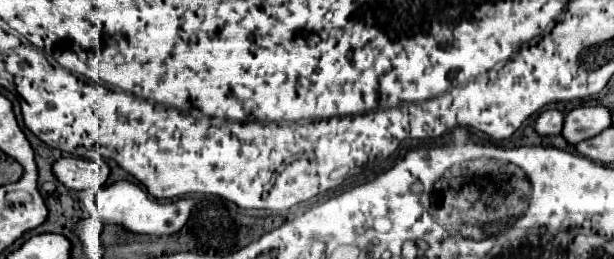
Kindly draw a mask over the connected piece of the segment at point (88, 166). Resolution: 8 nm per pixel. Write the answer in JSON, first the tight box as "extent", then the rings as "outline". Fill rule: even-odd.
{"extent":[52,158,110,190],"outline":[[[60,158],[54,162],[52,166],[54,176],[70,190],[88,190],[92,188],[98,180],[100,186],[106,182],[110,168],[108,164],[102,160],[100,164],[94,160],[84,160],[84,158]]]}

